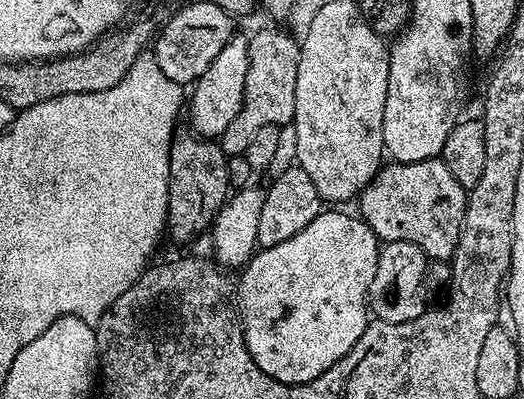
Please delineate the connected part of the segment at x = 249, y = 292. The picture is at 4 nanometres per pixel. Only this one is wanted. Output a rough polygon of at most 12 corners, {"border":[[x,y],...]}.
{"border":[[322,210],[260,248],[235,310],[255,365],[315,381],[357,344],[381,247]]}

